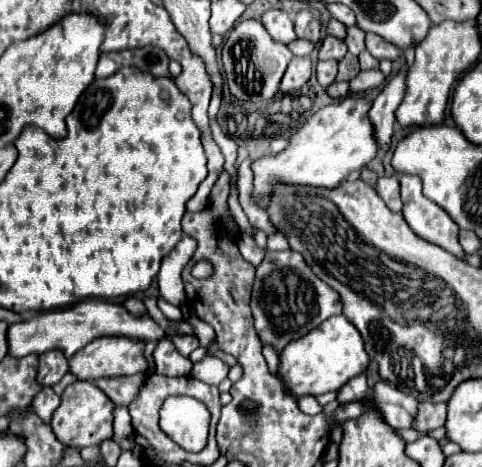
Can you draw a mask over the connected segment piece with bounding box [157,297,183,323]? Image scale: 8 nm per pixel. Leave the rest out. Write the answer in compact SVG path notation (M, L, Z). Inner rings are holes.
M159 297L159 309L163 311L163 315L169 319L169 321L173 321L173 323L181 323L183 321L183 315L181 315L181 311L179 311L179 307L175 307L175 305L171 305L171 303L167 303L163 297Z

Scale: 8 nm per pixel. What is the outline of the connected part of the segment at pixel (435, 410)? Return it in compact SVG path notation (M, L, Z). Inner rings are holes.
M419 403L419 413L415 419L415 429L433 431L447 423L447 405L445 403Z

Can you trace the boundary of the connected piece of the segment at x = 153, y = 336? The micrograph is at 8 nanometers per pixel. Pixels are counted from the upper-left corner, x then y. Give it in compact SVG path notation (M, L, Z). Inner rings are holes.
M85 299L79 301L67 309L47 311L39 313L35 317L29 317L27 321L15 323L7 331L9 341L9 353L15 357L25 357L31 353L45 353L51 349L61 349L67 359L71 359L77 351L81 351L87 343L91 343L97 337L105 335L123 335L137 343L149 343L163 337L163 329L151 319L149 313L143 315L131 315L123 305L103 301L103 299Z

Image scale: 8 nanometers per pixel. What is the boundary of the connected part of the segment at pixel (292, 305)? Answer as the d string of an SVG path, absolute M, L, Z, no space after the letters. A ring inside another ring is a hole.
M267 251L263 263L257 267L251 307L257 335L263 343L271 343L275 351L281 351L289 339L307 335L309 329L321 325L331 315L341 315L343 311L337 291L321 281L297 251Z

